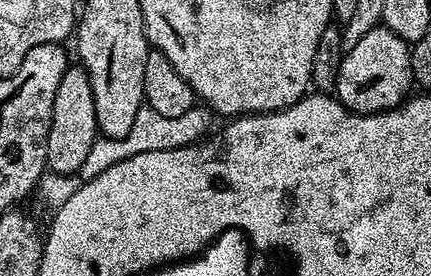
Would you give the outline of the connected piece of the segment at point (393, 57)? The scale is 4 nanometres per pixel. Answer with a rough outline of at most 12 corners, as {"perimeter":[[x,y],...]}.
{"perimeter":[[384,24],[344,51],[337,101],[381,114],[406,101],[410,43]]}

